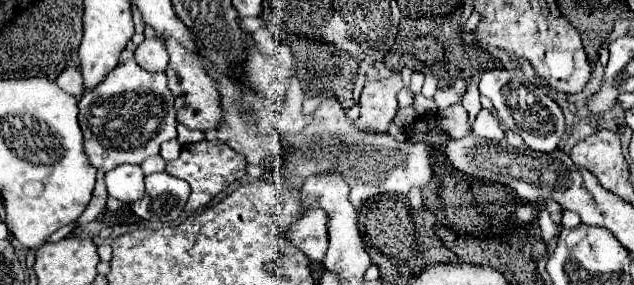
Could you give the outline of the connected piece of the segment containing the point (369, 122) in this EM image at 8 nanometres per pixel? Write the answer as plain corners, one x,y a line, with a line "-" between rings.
393,72
385,80
365,82
359,98
360,117
353,123
362,130
385,132
397,112
397,92
401,88
399,72

